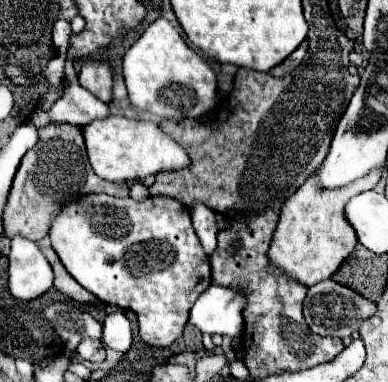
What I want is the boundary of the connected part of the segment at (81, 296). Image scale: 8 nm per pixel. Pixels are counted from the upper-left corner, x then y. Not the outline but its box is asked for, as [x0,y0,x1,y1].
[40,240,96,302]

